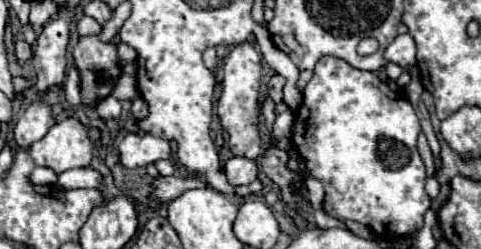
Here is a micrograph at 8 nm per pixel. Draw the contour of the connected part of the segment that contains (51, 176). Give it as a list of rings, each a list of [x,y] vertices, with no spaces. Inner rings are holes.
[[[35,167],[33,173],[29,175],[31,183],[35,185],[53,185],[57,181],[57,175],[51,171],[51,169],[45,169],[45,167]]]

